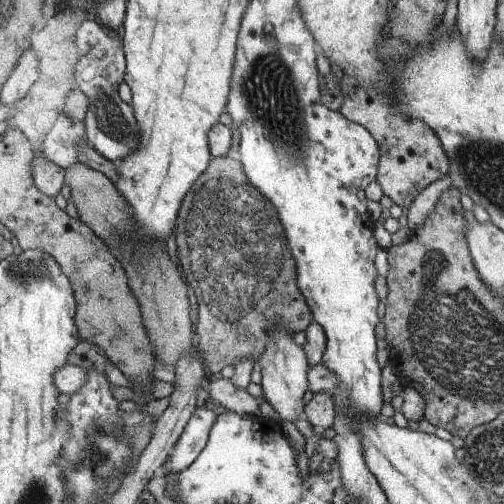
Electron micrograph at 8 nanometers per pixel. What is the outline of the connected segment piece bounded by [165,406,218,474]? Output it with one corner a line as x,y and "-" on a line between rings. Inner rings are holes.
199,406
196,408
190,423
186,424
186,431
183,432
176,446
171,450
171,456
165,464
165,470
179,472
189,468
197,457
207,446
211,429
217,422
218,415
207,408

